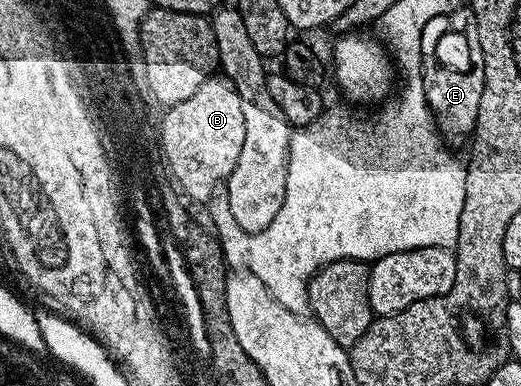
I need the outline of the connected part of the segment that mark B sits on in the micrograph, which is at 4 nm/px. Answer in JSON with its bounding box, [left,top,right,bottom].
[159,76,245,203]

